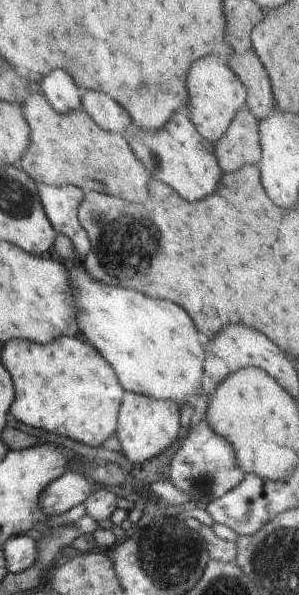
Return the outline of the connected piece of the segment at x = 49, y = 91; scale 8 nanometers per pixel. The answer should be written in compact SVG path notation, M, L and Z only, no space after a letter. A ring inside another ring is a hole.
M55 69L43 79L43 85L39 88L40 92L47 98L50 106L60 114L77 111L82 107L82 97L79 97L79 89L65 73L63 69Z

